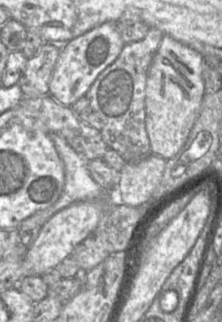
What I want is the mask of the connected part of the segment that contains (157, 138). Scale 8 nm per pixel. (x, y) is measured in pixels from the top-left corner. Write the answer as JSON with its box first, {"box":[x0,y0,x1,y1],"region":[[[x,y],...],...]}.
{"box":[145,34,204,160],"region":[[[164,34],[148,69],[145,88],[145,127],[151,154],[169,160],[186,143],[204,95],[202,71],[203,56],[198,51]]]}

